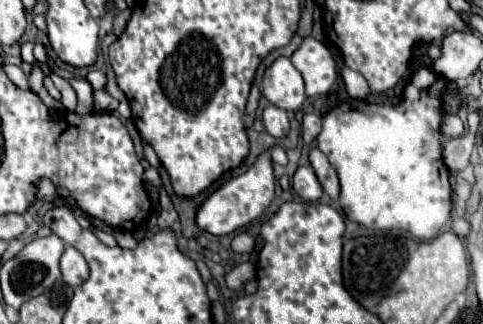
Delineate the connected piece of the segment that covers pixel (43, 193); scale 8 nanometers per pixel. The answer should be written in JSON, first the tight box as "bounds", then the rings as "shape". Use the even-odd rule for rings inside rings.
{"bounds":[37,179,57,203],"shape":[[[41,179],[41,181],[39,181],[37,191],[39,191],[39,197],[41,197],[41,199],[45,199],[47,203],[53,203],[53,201],[57,199],[57,191],[55,191],[53,183],[51,183],[51,181],[47,181],[47,179]]]}

